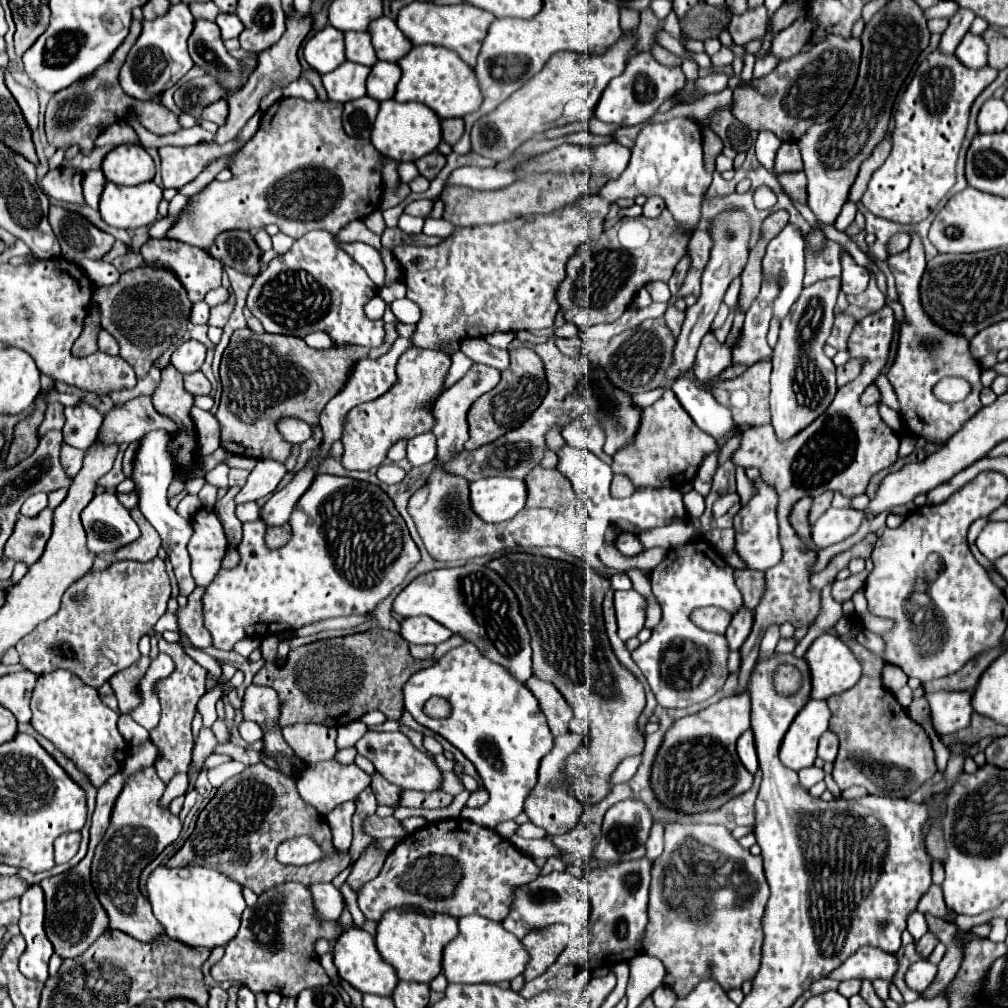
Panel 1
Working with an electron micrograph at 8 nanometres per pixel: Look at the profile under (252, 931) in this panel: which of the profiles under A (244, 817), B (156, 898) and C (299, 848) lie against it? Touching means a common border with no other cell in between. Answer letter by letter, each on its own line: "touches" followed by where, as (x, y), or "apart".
A: touches (283, 883)
B: touches (239, 925)
C: apart

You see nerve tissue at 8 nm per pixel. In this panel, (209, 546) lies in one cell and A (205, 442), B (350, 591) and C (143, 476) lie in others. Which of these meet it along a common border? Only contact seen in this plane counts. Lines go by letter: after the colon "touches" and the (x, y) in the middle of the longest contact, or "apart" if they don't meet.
A: apart
B: touches (213, 577)
C: touches (189, 554)

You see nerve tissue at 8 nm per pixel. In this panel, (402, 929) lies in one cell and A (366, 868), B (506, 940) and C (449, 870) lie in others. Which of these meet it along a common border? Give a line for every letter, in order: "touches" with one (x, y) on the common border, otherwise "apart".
A: apart
B: touches (447, 943)
C: touches (418, 911)

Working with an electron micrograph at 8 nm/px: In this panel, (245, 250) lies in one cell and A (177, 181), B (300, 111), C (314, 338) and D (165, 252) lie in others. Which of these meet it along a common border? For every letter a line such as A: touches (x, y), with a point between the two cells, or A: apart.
A: apart
B: touches (229, 230)
C: apart
D: touches (214, 258)

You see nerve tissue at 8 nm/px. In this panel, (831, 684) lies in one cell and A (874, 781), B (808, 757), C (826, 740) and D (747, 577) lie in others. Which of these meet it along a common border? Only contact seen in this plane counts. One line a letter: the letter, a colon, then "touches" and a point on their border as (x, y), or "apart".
A: touches (860, 665)
B: touches (817, 699)
C: apart
D: apart

